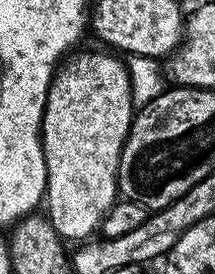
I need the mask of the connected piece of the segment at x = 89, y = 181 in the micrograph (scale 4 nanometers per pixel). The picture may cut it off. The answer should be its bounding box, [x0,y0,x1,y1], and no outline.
[40,51,134,242]

